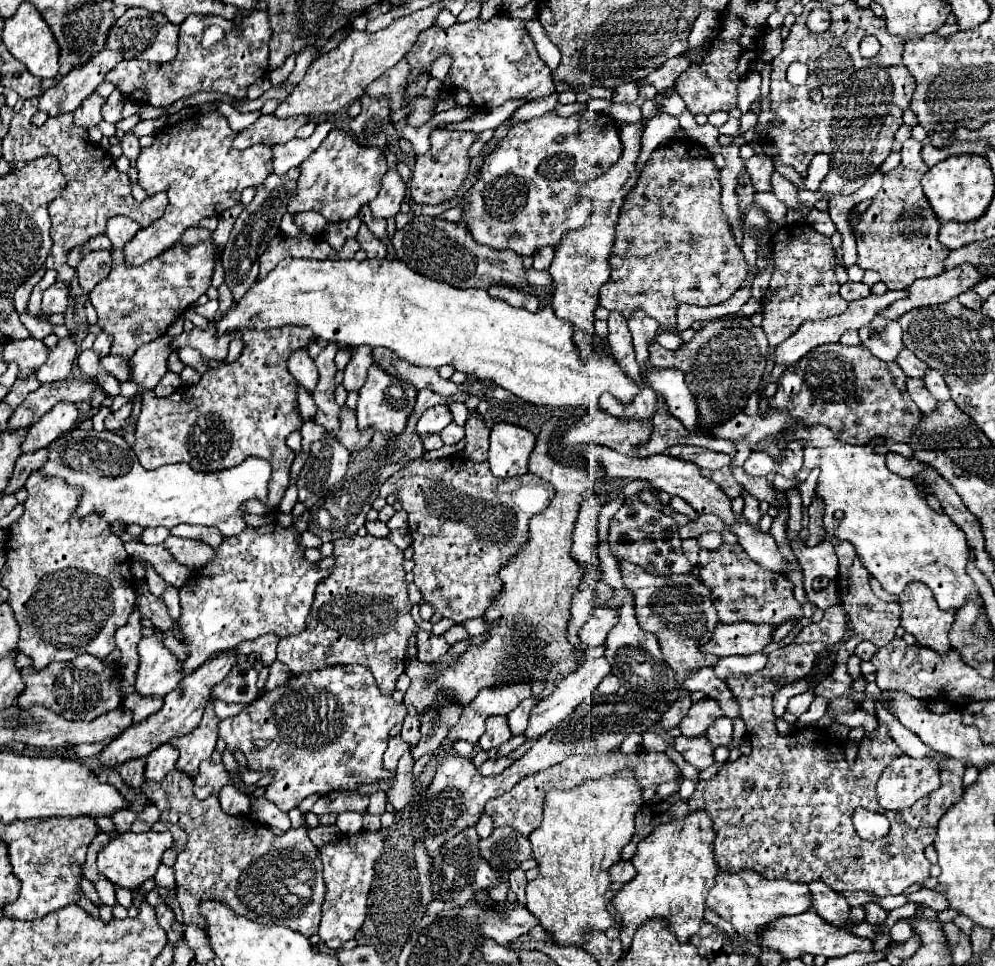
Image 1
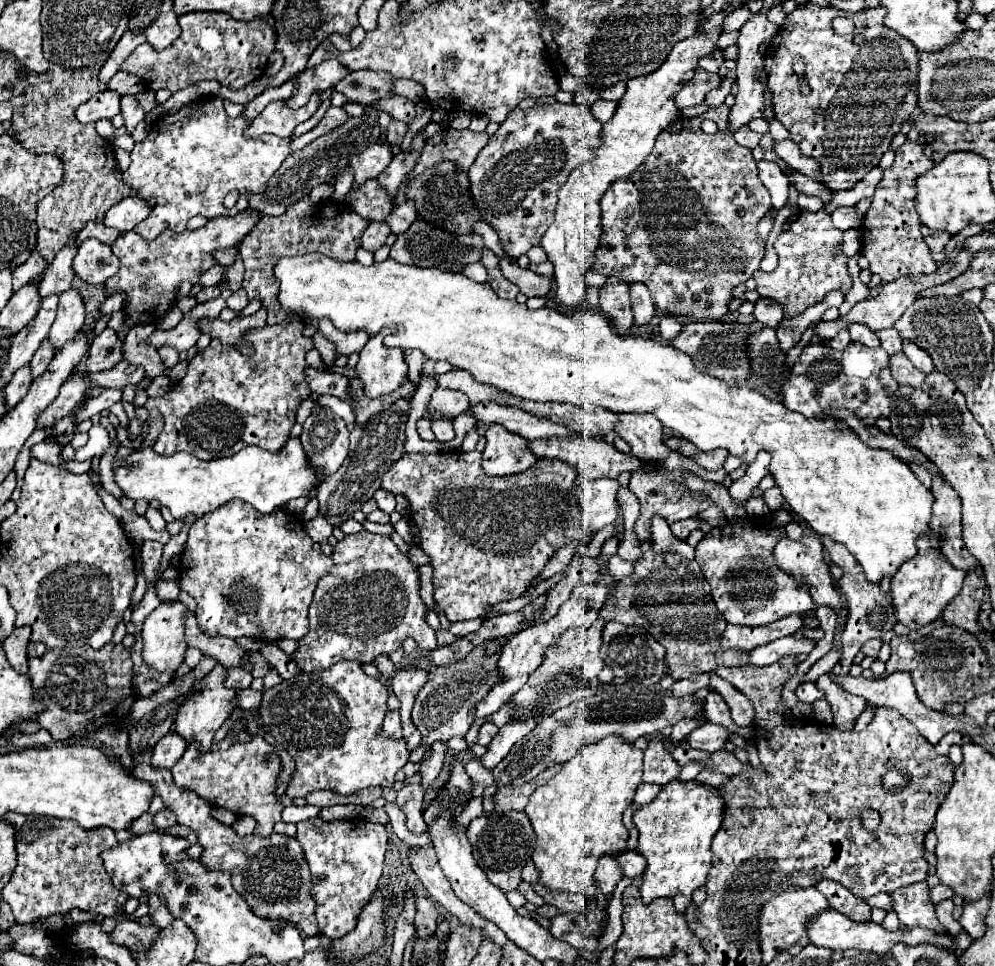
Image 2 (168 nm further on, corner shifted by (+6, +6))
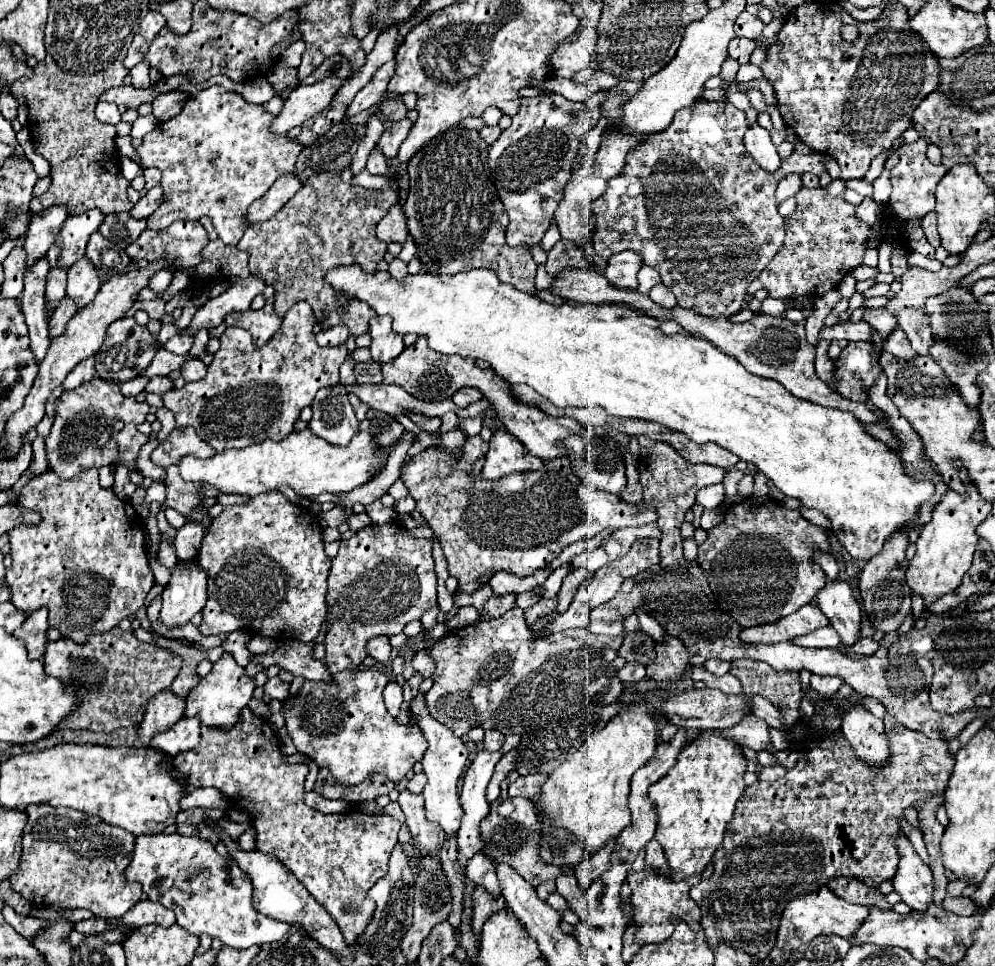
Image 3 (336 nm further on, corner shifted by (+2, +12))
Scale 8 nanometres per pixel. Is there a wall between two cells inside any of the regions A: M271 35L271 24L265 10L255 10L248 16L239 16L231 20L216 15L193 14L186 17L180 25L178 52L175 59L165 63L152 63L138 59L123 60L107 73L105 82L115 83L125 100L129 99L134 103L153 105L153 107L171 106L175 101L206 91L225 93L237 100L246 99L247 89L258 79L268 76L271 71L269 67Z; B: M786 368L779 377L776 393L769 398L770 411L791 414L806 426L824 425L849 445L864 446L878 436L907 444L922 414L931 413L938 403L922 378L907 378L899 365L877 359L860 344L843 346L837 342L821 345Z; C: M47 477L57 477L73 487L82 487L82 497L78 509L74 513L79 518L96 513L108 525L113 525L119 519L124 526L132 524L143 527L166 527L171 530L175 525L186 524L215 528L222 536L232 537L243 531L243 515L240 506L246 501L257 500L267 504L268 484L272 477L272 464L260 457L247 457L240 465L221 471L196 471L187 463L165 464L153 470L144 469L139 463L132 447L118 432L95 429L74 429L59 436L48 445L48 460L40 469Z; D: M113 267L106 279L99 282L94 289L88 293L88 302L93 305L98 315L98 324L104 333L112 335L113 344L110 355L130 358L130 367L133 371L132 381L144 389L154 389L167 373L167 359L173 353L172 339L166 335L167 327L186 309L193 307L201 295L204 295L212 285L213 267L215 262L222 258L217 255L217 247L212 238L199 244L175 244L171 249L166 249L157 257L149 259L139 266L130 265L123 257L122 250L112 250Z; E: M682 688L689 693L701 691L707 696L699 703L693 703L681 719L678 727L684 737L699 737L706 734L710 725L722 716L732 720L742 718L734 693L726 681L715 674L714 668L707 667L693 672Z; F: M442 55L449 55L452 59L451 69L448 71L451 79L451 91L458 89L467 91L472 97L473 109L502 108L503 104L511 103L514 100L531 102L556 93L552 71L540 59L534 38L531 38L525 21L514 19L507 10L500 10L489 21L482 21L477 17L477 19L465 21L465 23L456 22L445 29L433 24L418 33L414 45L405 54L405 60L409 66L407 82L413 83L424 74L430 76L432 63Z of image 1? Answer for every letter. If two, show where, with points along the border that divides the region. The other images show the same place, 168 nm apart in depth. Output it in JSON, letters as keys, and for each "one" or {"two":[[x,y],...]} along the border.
{"A":"one","B":{"two":[[907,378],[905,382],[907,395],[922,413]]},"C":"one","D":{"two":[[164,334],[143,344],[130,358]]},"E":{"two":[[707,697],[714,699],[718,703],[723,715]]},"F":"one"}

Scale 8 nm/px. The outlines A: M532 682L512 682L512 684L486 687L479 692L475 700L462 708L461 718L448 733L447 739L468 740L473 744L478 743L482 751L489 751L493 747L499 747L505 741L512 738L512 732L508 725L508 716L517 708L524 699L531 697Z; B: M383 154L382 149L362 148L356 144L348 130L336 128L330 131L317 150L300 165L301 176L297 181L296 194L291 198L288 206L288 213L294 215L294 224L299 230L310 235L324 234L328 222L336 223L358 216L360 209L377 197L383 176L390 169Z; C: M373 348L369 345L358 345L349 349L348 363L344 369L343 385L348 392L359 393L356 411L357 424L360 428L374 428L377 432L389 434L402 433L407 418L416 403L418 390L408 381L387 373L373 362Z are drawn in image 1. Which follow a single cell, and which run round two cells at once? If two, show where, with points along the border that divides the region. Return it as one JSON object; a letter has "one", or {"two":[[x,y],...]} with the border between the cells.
{"A":{"two":[[505,717],[492,715],[485,722],[485,730],[478,739],[478,742]]},"B":{"two":[[294,216],[300,211],[311,210],[318,212],[327,222]]},"C":{"two":[[372,361],[366,368],[366,378],[358,391]]}}

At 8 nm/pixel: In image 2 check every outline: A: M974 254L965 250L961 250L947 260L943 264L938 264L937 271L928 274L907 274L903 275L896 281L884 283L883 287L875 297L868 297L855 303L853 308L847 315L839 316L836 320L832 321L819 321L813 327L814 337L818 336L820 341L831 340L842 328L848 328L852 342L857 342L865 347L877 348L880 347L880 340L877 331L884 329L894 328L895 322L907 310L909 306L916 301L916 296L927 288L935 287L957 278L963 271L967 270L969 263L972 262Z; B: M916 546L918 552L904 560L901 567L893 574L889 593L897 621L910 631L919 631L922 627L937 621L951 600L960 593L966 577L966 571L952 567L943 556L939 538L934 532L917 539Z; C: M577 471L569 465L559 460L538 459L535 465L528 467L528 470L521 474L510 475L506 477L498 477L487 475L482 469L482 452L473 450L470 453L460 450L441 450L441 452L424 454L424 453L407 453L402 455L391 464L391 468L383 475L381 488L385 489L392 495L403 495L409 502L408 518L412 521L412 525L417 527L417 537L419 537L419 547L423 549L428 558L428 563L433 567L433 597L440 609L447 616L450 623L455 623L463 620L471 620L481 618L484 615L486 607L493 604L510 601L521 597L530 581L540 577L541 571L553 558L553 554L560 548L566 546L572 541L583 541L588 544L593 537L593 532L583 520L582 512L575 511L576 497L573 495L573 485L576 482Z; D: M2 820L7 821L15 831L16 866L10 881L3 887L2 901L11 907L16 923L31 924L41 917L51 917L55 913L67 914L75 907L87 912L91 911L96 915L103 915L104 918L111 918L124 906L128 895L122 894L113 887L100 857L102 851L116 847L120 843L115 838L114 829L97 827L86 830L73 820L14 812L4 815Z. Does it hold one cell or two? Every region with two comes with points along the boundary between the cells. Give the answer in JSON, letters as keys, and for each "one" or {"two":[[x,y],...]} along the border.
{"A":{"two":[[848,328],[853,322],[860,322],[876,331]]},"B":"one","C":"one","D":"one"}

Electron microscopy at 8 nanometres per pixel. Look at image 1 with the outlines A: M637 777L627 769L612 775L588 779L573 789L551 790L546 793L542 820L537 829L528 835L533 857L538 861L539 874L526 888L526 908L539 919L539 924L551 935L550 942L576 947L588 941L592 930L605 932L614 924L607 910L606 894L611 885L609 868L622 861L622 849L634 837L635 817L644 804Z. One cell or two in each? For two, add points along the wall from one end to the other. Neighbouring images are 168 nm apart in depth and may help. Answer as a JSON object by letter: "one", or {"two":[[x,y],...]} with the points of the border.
{"A":"one"}

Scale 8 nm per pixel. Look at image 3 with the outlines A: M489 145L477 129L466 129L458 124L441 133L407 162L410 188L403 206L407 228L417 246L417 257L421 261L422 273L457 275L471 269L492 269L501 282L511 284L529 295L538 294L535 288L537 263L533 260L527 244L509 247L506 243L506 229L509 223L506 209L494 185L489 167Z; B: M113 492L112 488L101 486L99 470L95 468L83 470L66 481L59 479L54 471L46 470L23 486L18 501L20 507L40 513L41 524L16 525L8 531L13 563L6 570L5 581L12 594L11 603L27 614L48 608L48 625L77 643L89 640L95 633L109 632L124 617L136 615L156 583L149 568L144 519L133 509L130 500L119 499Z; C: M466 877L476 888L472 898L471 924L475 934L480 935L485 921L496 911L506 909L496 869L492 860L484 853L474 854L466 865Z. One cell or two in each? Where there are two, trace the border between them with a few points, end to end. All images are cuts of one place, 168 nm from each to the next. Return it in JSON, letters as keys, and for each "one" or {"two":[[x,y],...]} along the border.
{"A":"one","B":"one","C":{"two":[[476,886],[481,885],[491,895],[501,894]]}}

